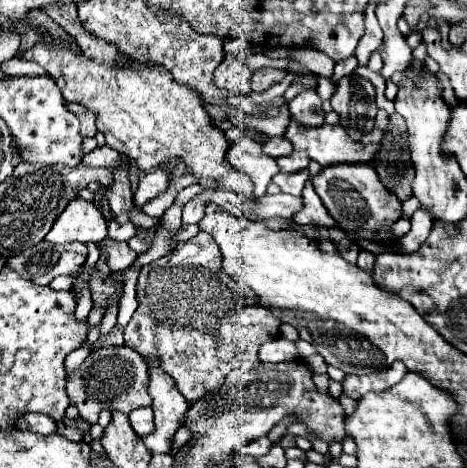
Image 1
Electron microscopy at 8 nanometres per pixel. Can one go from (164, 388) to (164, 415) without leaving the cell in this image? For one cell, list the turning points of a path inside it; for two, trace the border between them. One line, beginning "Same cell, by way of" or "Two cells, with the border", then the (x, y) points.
Same cell, by way of (168, 402)

